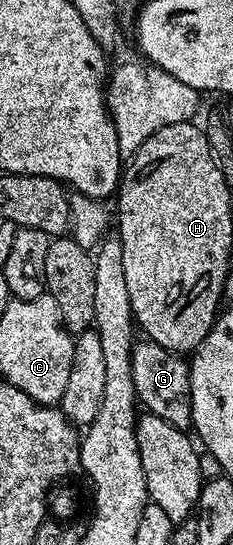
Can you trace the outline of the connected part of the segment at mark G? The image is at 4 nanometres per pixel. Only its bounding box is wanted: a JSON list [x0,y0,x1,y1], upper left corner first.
[130,338,192,429]

